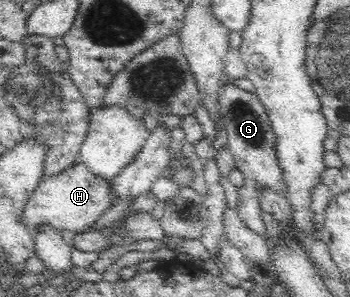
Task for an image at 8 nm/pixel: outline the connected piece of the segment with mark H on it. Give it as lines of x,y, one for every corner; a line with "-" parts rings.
79,161
58,175
39,181
24,209
23,222
32,231
40,226
40,222
49,222
58,231
82,233
90,230
88,225
112,206
112,200
114,197
112,193
108,193
108,181
92,175

